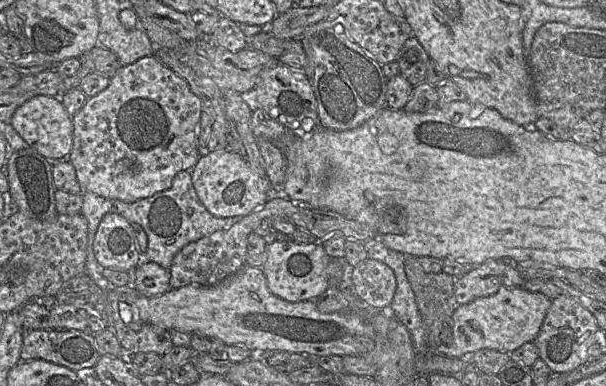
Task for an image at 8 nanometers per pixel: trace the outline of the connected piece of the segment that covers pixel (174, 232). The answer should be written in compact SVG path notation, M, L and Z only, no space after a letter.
M190 170L179 171L170 188L157 192L134 202L123 202L104 198L94 192L82 192L82 208L80 213L88 224L87 256L85 274L101 289L108 290L114 287L103 276L103 267L98 263L93 252L93 240L98 225L105 214L116 213L127 219L130 223L139 224L148 238L146 251L142 254L143 260L157 263L168 269L174 256L188 243L197 241L215 231L227 230L242 217L216 217L212 215L201 203L192 184Z

